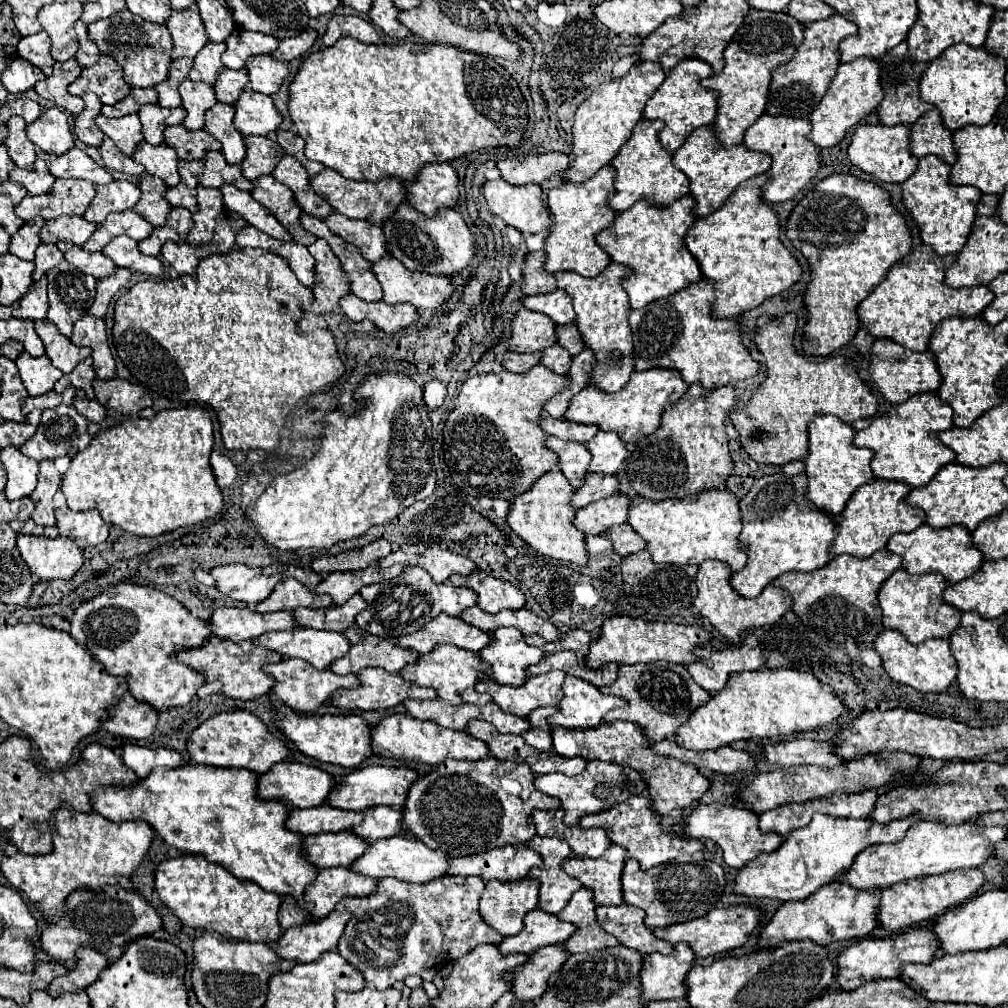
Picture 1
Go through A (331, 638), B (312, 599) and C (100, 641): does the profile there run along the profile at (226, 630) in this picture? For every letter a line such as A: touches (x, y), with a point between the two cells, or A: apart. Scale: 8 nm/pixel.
A: touches (276, 630)
B: touches (273, 611)
C: touches (209, 628)

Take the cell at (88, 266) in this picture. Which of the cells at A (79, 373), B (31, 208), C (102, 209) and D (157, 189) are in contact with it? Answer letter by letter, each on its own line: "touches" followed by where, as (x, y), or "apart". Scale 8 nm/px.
A: apart
B: apart
C: apart
D: apart

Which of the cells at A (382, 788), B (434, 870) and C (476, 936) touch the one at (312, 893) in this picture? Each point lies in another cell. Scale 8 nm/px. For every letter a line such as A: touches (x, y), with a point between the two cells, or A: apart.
A: apart
B: touches (361, 874)
C: touches (359, 897)

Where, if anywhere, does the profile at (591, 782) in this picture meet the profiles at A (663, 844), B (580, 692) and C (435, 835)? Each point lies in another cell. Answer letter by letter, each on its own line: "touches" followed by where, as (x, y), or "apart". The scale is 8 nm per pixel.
A: touches (622, 801)
B: apart
C: touches (545, 792)

